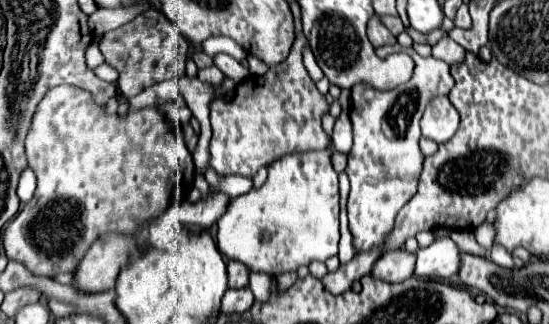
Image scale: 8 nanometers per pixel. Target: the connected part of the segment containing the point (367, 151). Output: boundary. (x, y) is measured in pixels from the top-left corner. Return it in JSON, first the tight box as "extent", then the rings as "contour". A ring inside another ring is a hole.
{"extent":[347,43,453,251],"contour":[[[399,43],[389,51],[385,47],[377,49],[377,55],[403,51],[415,61],[415,71],[411,81],[399,85],[391,93],[377,93],[367,85],[355,85],[351,91],[351,123],[353,123],[353,149],[347,155],[347,177],[351,181],[351,193],[347,201],[349,213],[349,231],[353,235],[353,243],[359,251],[369,251],[373,245],[379,245],[385,235],[393,229],[393,221],[397,211],[411,201],[413,193],[417,193],[421,169],[423,169],[423,153],[419,147],[421,127],[419,121],[423,117],[425,105],[429,105],[435,97],[447,95],[453,87],[453,77],[449,73],[449,65],[435,57],[423,59],[417,55],[413,47],[401,47]],[[383,123],[393,123],[393,139],[385,135]]]}

